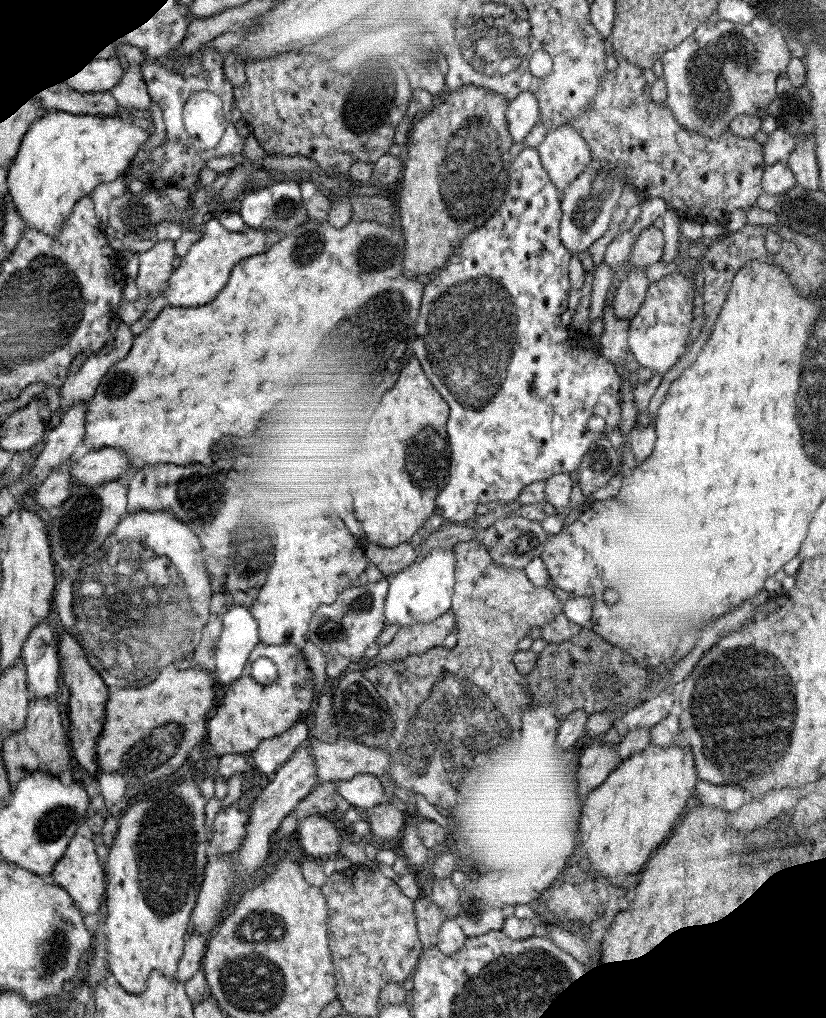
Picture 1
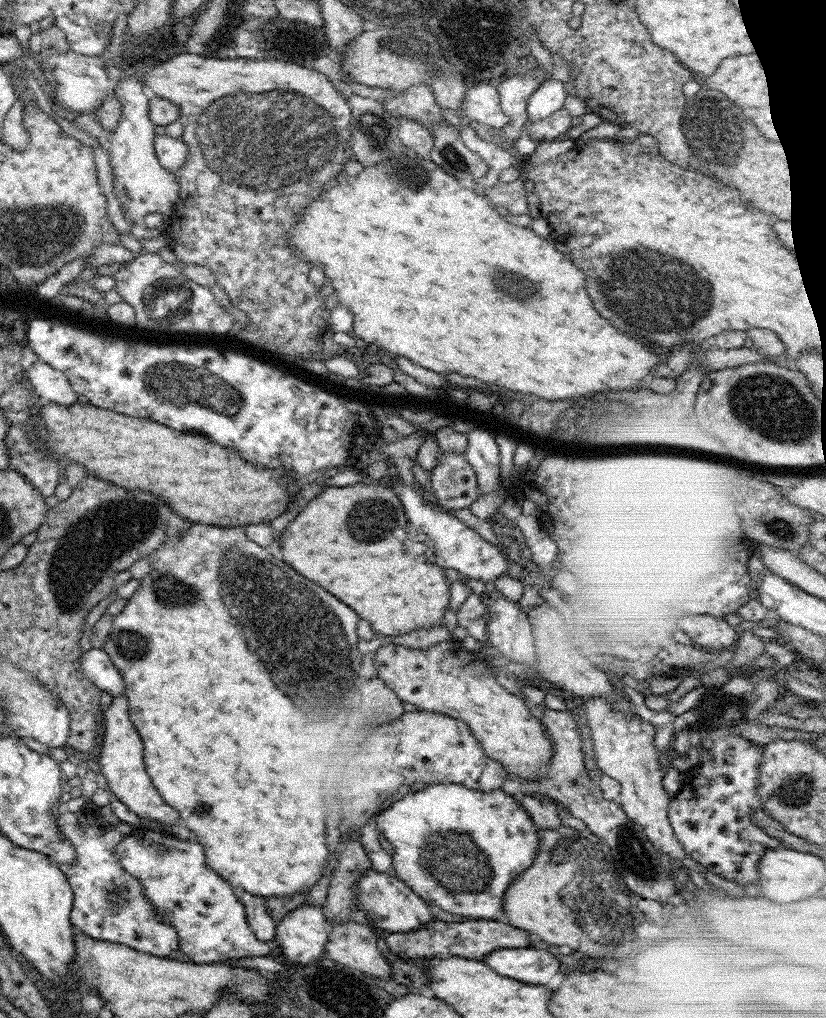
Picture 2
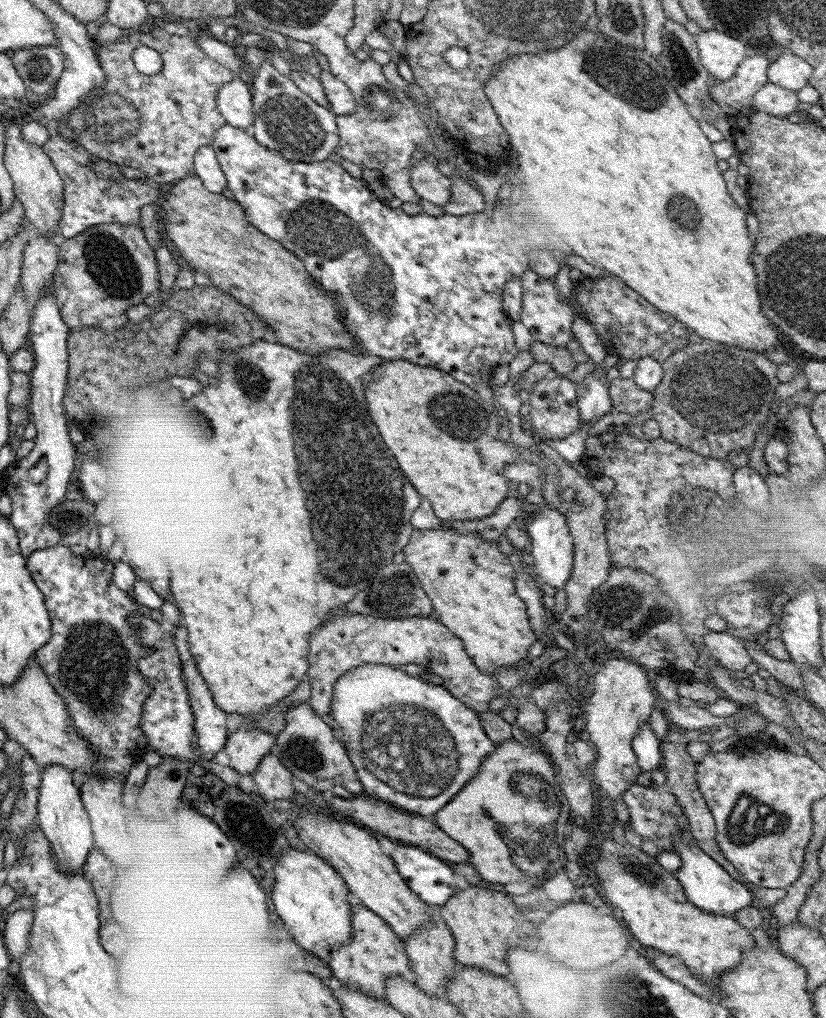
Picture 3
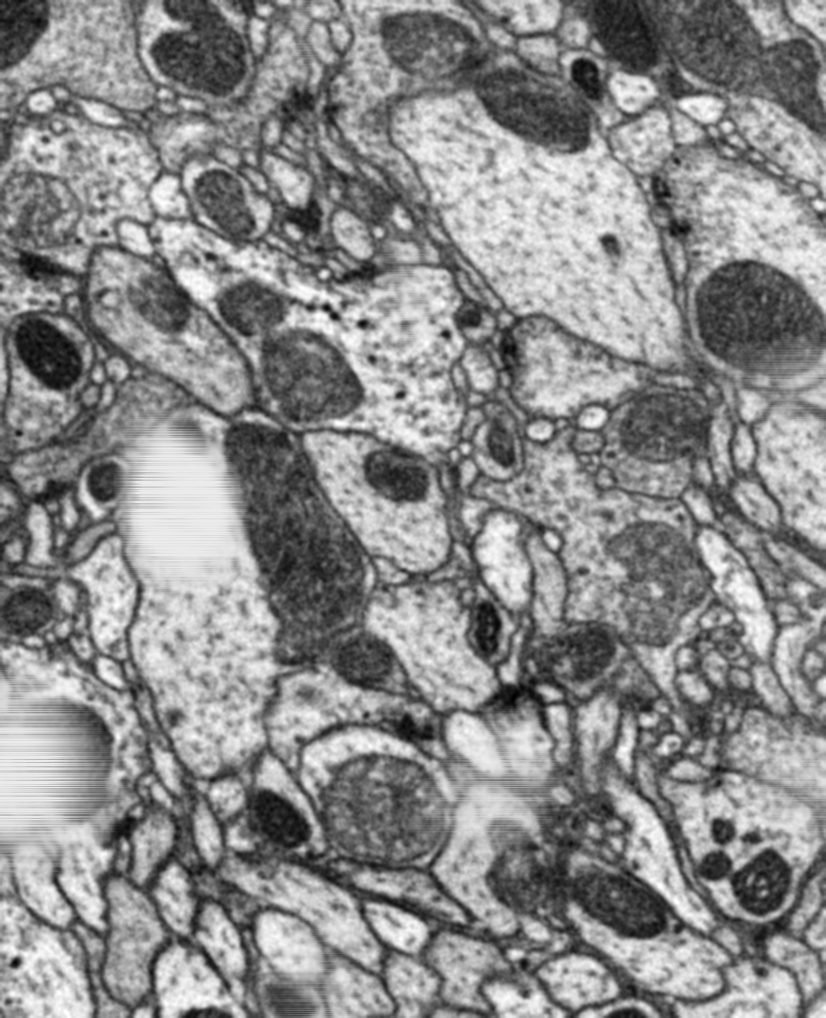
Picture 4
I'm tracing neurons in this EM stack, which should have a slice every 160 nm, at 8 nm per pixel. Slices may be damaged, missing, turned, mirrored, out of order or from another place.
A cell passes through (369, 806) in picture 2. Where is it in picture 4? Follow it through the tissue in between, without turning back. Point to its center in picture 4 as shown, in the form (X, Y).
(308, 703)

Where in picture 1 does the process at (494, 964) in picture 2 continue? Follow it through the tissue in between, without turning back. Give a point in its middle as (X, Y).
(39, 653)

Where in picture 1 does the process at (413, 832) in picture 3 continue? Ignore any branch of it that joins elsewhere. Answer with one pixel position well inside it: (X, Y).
(89, 698)

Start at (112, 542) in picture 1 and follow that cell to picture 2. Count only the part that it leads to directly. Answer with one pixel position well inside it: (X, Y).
(459, 849)

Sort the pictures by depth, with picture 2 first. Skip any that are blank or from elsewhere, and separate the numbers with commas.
2, 3, 4, 1

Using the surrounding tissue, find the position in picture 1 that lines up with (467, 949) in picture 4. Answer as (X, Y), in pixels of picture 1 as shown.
(53, 768)

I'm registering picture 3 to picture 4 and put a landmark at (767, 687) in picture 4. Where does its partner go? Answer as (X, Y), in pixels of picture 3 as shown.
(791, 653)

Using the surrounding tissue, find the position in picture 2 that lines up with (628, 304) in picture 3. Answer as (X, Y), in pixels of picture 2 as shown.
(467, 393)

